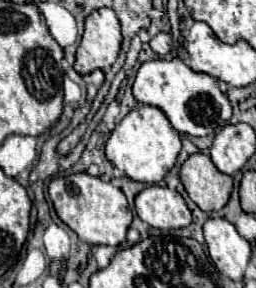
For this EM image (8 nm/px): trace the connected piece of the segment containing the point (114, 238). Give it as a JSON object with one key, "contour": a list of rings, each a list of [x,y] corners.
{"contour":[[[73,173],[67,177],[55,177],[49,183],[49,195],[55,211],[63,223],[67,223],[81,241],[89,245],[111,245],[119,247],[125,243],[125,233],[131,225],[131,211],[127,199],[119,187],[113,183],[93,177],[89,173]]]}

